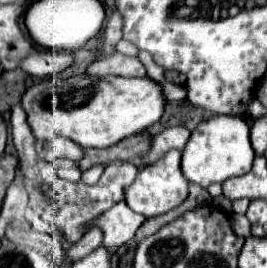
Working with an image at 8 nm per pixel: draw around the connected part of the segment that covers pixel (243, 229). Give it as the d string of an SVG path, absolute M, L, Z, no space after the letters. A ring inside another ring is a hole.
M235 216L233 218L233 230L235 230L237 236L243 236L243 238L251 236L251 222L249 222L249 218L247 216Z

